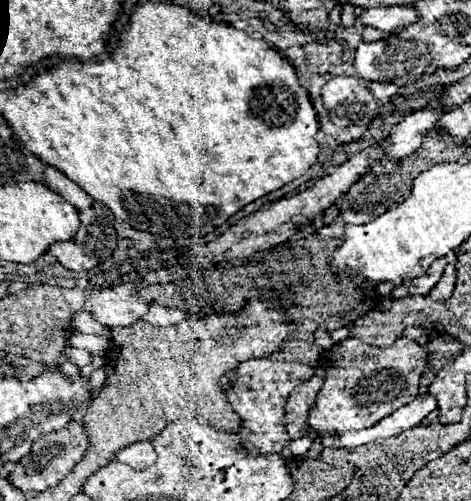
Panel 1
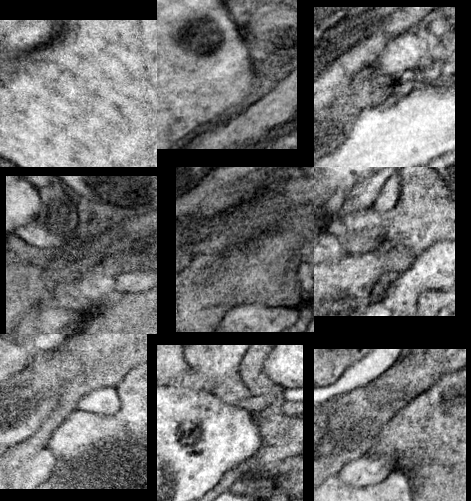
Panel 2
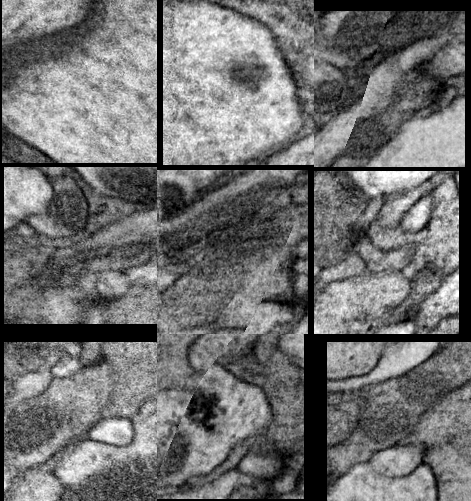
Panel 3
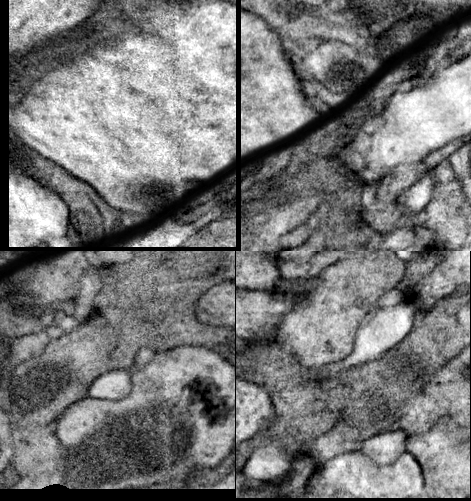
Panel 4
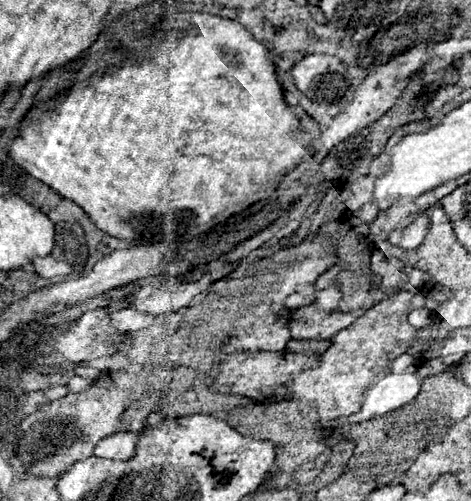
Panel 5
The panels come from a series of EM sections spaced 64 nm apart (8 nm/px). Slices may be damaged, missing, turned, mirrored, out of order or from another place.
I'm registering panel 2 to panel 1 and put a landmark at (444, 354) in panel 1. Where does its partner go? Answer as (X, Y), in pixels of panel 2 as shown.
(392, 269)

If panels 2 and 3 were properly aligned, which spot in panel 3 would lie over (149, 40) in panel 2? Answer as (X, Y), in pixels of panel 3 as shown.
(180, 32)

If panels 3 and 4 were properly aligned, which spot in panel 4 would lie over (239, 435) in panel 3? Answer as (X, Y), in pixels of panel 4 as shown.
(243, 436)

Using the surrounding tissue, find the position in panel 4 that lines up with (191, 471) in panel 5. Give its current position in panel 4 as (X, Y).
(185, 406)

